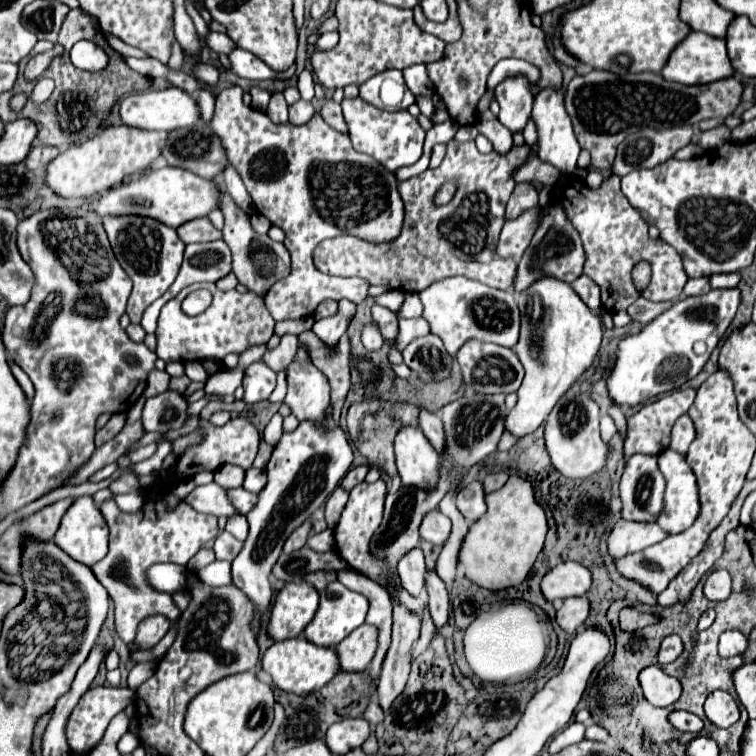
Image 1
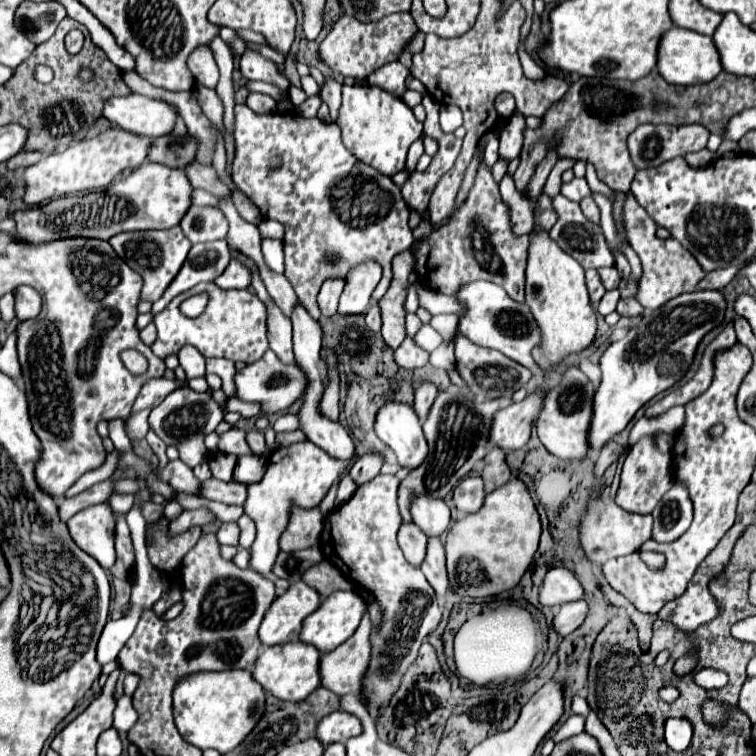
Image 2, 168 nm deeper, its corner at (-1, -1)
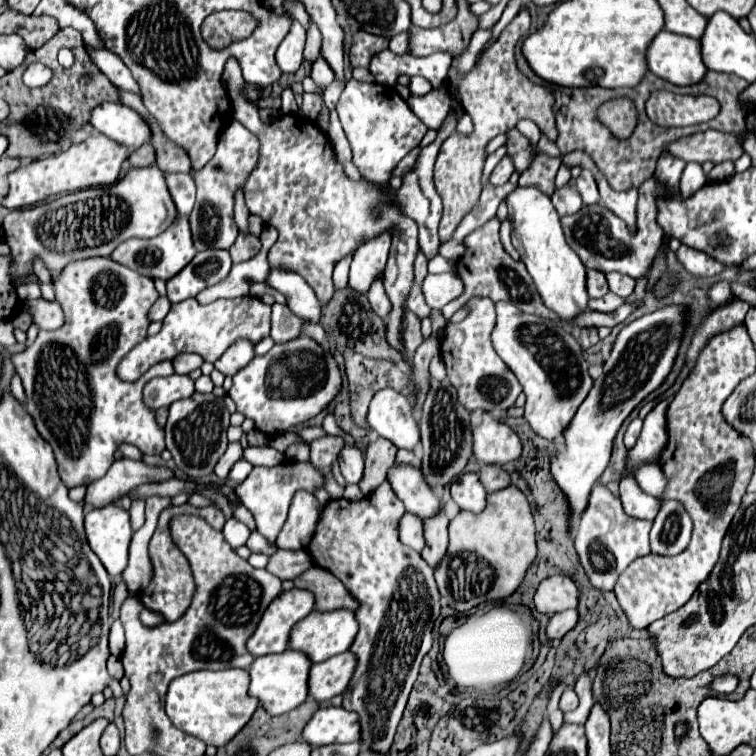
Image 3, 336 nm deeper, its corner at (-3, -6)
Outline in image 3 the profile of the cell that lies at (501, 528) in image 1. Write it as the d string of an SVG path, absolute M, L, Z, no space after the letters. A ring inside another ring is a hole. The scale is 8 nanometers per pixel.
M511 484L495 494L489 494L487 506L481 514L459 512L451 520L449 548L447 554L443 556L443 562L439 562L439 566L435 568L439 594L457 612L467 612L485 600L507 598L519 588L535 556L537 556L537 548L535 548L535 524L533 524L531 506L525 494ZM479 564L487 564L493 576L483 580L477 578L473 566Z

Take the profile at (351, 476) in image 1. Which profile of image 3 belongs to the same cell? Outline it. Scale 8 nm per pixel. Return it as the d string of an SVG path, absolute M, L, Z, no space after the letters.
M375 438L369 442L365 452L365 476L359 482L359 488L365 496L369 496L381 482L385 482L387 470L395 462L397 448L393 442L387 442L387 438Z

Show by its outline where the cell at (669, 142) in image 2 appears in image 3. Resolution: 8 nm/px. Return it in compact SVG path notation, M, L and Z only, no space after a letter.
M707 130L697 132L687 138L681 138L667 146L667 150L685 160L685 162L697 162L703 164L711 160L713 164L719 164L723 160L737 160L741 158L741 146L743 138L735 138L733 134L723 134L721 130Z

